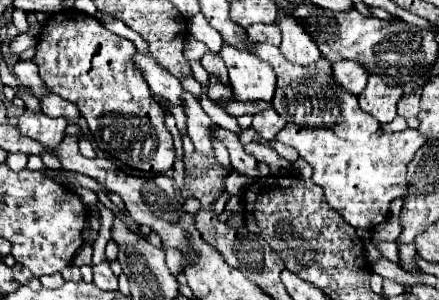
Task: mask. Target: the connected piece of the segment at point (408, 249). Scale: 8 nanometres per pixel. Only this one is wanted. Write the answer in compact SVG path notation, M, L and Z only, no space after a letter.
M414 244L400 246L400 264L402 264L402 268L406 268L406 270L414 268L414 270L418 270L418 266L416 266L416 262L414 262L414 256L416 256Z

